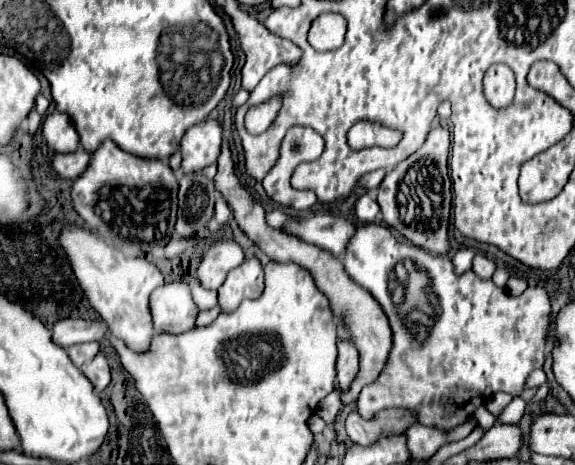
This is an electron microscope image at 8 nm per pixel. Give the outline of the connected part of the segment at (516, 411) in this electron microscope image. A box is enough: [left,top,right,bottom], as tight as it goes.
[498,397,526,425]

